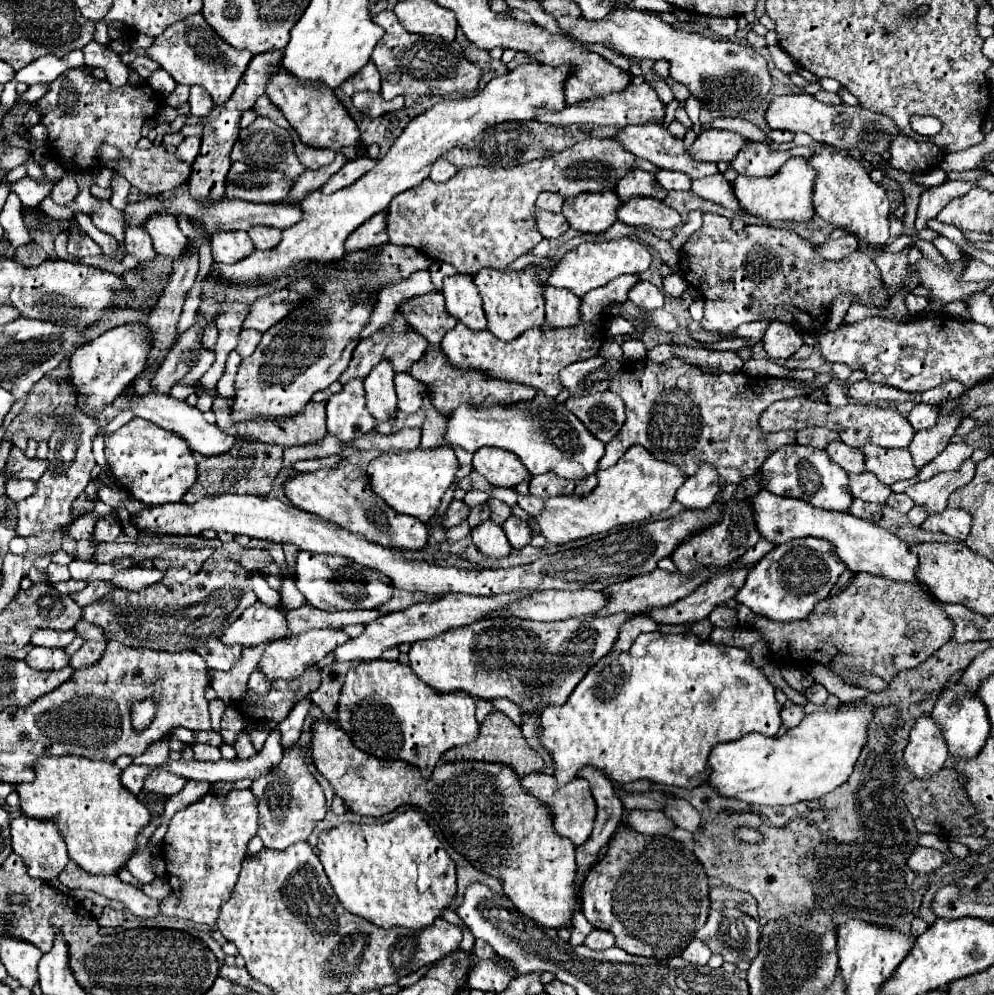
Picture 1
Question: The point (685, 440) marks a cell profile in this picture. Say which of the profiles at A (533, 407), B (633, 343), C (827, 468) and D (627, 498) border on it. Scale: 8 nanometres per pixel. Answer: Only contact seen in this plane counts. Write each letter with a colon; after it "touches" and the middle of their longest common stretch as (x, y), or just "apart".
A: touches (601, 458)
B: touches (636, 359)
C: touches (775, 451)
D: touches (653, 457)

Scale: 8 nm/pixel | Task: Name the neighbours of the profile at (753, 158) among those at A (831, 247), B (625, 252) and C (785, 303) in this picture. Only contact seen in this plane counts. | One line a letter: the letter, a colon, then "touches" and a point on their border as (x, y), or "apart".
A: apart
B: apart
C: apart

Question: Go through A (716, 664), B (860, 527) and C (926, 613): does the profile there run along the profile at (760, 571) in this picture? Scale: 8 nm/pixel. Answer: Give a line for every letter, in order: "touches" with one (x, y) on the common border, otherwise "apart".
A: apart
B: touches (836, 553)
C: touches (793, 620)

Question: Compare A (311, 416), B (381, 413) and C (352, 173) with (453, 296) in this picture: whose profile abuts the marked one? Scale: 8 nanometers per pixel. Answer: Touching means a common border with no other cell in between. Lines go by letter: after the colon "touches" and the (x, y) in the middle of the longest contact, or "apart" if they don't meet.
A: apart
B: apart
C: apart

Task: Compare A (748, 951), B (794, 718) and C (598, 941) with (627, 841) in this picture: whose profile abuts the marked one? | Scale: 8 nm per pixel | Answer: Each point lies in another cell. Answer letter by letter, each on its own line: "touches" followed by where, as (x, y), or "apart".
A: touches (703, 924)
B: apart
C: touches (607, 931)

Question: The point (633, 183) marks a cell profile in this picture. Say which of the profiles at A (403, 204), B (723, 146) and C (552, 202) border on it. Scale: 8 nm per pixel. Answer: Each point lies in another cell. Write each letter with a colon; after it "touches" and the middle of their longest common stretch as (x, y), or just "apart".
A: touches (621, 178)
B: apart
C: apart

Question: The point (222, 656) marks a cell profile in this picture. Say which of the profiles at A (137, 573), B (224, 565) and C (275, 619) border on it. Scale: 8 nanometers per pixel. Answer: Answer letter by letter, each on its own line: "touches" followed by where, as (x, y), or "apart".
A: apart
B: touches (205, 640)
C: touches (229, 645)

